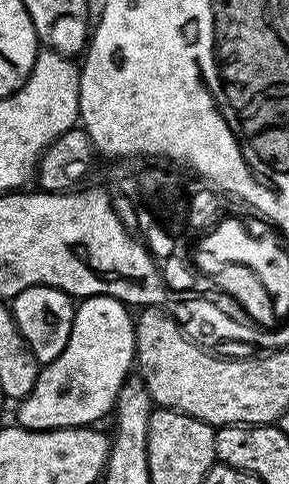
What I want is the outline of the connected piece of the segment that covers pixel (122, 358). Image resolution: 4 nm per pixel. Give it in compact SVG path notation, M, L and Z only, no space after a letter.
M112 296L84 297L76 305L65 350L40 369L33 390L16 405L20 427L34 432L88 427L114 409L117 394L136 359L135 320L126 308Z

